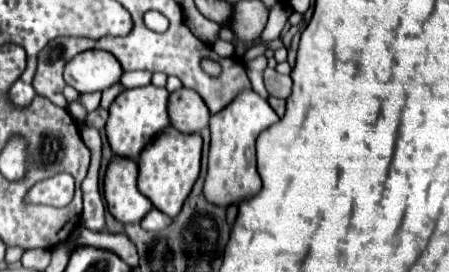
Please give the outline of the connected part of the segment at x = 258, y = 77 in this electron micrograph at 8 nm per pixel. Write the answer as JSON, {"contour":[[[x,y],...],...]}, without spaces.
{"contour":[[[258,56],[254,62],[246,64],[246,72],[250,76],[250,82],[252,82],[252,88],[264,98],[268,100],[268,92],[264,88],[264,82],[262,82],[262,70],[266,68],[266,56]]]}

